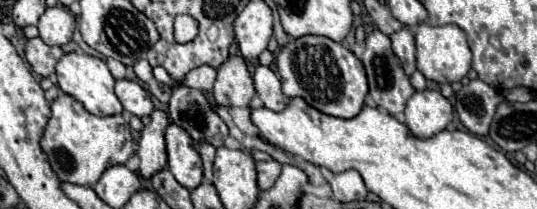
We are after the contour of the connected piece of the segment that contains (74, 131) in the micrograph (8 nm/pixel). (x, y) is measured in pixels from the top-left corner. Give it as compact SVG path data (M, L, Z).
M70 94L60 96L50 104L50 118L44 128L40 146L46 152L50 166L60 182L72 182L82 186L94 186L100 174L114 164L126 164L134 152L130 126L122 114L116 116L94 116Z

